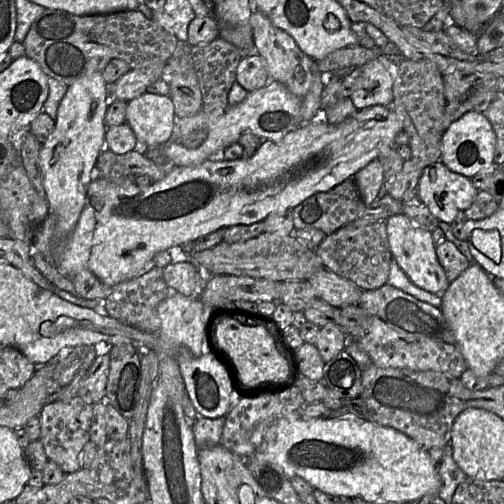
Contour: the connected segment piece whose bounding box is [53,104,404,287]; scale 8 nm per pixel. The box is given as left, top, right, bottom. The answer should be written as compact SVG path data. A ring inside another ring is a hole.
M392 104L387 106L372 106L356 111L355 114L348 117L340 124L332 125L323 119L320 119L312 121L306 126L298 127L287 133L278 141L262 140L254 155L249 159L227 161L215 158L208 159L195 166L171 166L163 179L154 182L148 187L139 187L134 183L117 184L104 178L95 178L88 185L87 201L80 214L79 220L70 236L63 242L59 254L56 254L53 263L63 275L72 277L83 270L88 270L104 284L115 287L122 282L140 276L140 271L148 262L152 262L153 257L160 251L176 249L187 242L193 241L219 229L225 229L235 225L250 225L263 221L271 214L292 211L293 208L307 198L320 192L326 192L347 179L352 179L360 169L365 167L371 161L377 159L383 152L386 152L395 146L395 138L403 131L403 127L404 121L402 114L398 114L392 107Z

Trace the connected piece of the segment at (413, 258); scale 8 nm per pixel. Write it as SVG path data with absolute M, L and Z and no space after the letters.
M402 213L390 215L385 223L392 258L396 260L410 281L425 291L437 295L443 294L450 282L437 258L431 232L416 226Z

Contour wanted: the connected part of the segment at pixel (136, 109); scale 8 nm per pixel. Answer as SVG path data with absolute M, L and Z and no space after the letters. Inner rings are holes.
M146 92L127 102L125 123L134 132L140 146L158 148L170 141L175 119L169 95Z

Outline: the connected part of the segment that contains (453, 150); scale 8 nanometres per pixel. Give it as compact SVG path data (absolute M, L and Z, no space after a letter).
M470 111L452 122L441 139L440 161L452 172L472 178L493 164L496 135L487 117Z

